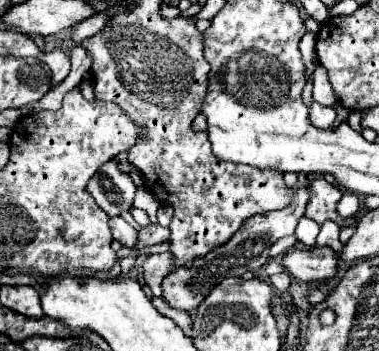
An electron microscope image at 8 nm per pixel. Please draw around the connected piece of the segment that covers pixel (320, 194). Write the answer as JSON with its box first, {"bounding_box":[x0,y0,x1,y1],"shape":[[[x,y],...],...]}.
{"bounding_box":[306,178,356,228],"shape":[[[316,178],[312,180],[312,184],[308,186],[310,192],[310,200],[306,206],[306,218],[324,224],[326,220],[336,222],[340,228],[344,226],[356,226],[356,216],[350,218],[340,218],[340,214],[336,212],[336,204],[342,198],[342,190],[334,184],[328,184],[324,178]]]}

